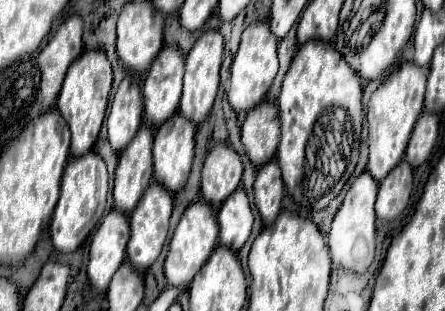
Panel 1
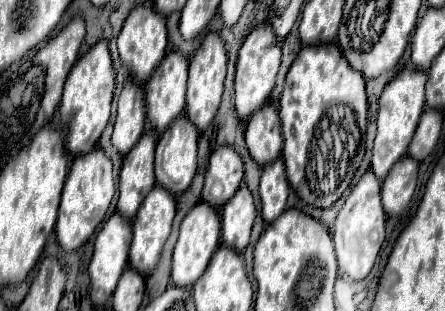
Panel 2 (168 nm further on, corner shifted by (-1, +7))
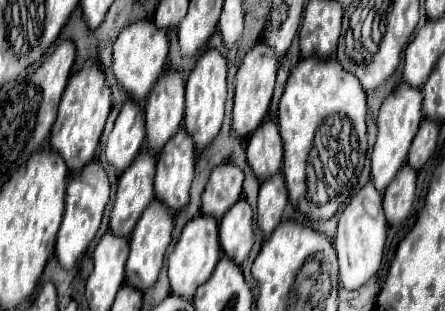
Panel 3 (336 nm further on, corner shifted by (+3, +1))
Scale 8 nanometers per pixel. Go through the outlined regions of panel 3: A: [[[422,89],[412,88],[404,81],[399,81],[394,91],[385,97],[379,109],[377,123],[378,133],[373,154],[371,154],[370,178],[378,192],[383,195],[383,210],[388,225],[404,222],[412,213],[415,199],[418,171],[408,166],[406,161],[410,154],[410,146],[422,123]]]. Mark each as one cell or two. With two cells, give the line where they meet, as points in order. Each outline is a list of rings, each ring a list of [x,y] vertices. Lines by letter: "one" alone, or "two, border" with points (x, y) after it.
A: two, border (405, 162), (384, 189), (384, 192)

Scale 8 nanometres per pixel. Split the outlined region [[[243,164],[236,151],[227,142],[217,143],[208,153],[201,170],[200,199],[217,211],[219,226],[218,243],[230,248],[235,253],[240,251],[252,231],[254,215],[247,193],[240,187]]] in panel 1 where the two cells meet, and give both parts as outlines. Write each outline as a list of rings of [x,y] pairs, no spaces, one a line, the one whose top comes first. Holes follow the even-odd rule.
[[[227,142],[217,143],[204,160],[200,199],[218,211],[240,187],[242,175],[243,164],[236,151]]]
[[[237,188],[217,211],[218,243],[235,253],[240,251],[252,231],[254,215],[247,193]]]

